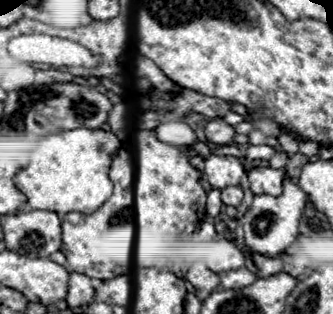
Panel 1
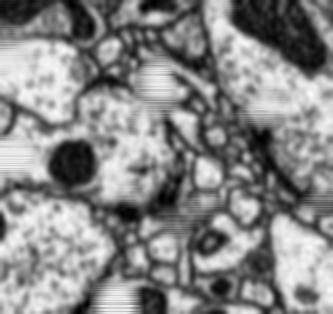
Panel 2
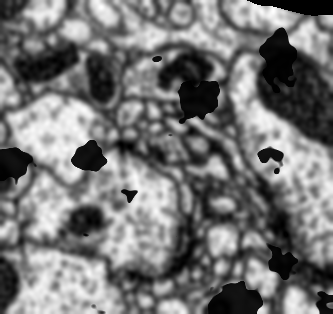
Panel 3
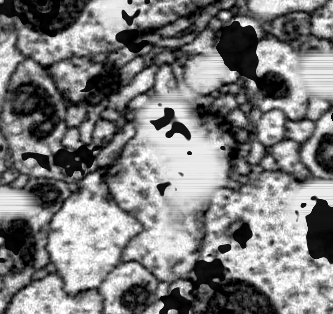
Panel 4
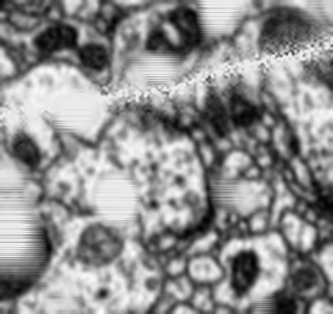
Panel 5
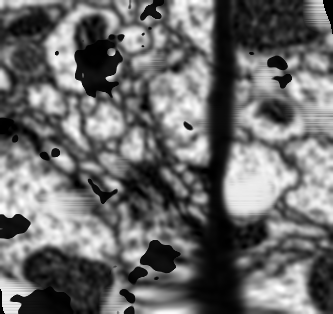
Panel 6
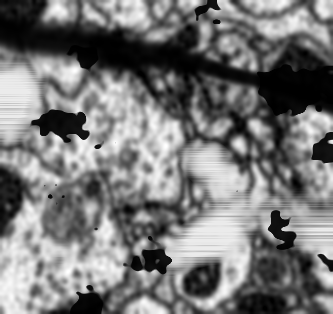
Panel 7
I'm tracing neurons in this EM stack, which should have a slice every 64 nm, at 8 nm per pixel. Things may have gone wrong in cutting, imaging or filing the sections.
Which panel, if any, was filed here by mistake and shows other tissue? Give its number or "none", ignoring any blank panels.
none

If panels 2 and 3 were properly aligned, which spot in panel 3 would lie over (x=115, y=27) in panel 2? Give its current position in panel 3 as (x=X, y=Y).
(x=136, y=90)

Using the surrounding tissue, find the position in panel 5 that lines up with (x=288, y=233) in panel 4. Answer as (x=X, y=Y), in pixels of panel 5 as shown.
(x=102, y=296)

